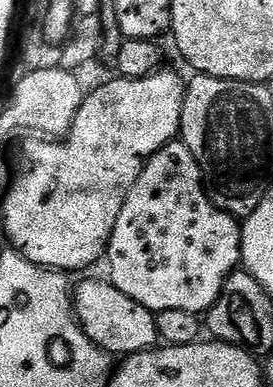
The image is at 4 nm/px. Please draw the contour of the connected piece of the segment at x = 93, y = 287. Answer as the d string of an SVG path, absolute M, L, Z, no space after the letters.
M111 280L84 281L80 286L77 284L74 289L74 312L89 339L110 355L145 353L148 349L157 348L160 341L156 314L142 307L142 303L134 303L130 295L118 291Z

